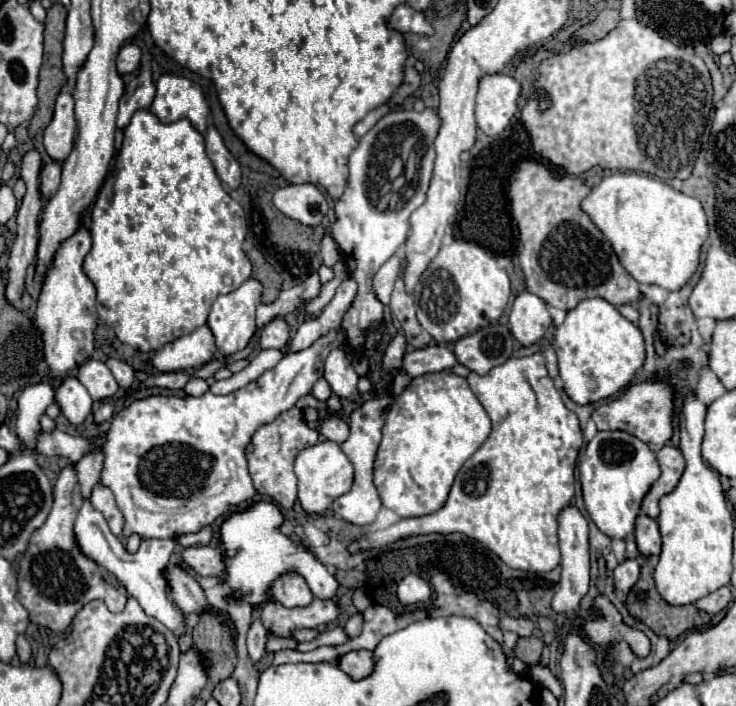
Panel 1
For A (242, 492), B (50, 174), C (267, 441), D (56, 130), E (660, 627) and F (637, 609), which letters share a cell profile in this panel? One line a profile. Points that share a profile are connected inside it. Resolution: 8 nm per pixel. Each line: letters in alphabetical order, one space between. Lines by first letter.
A
B
C
D
E F

